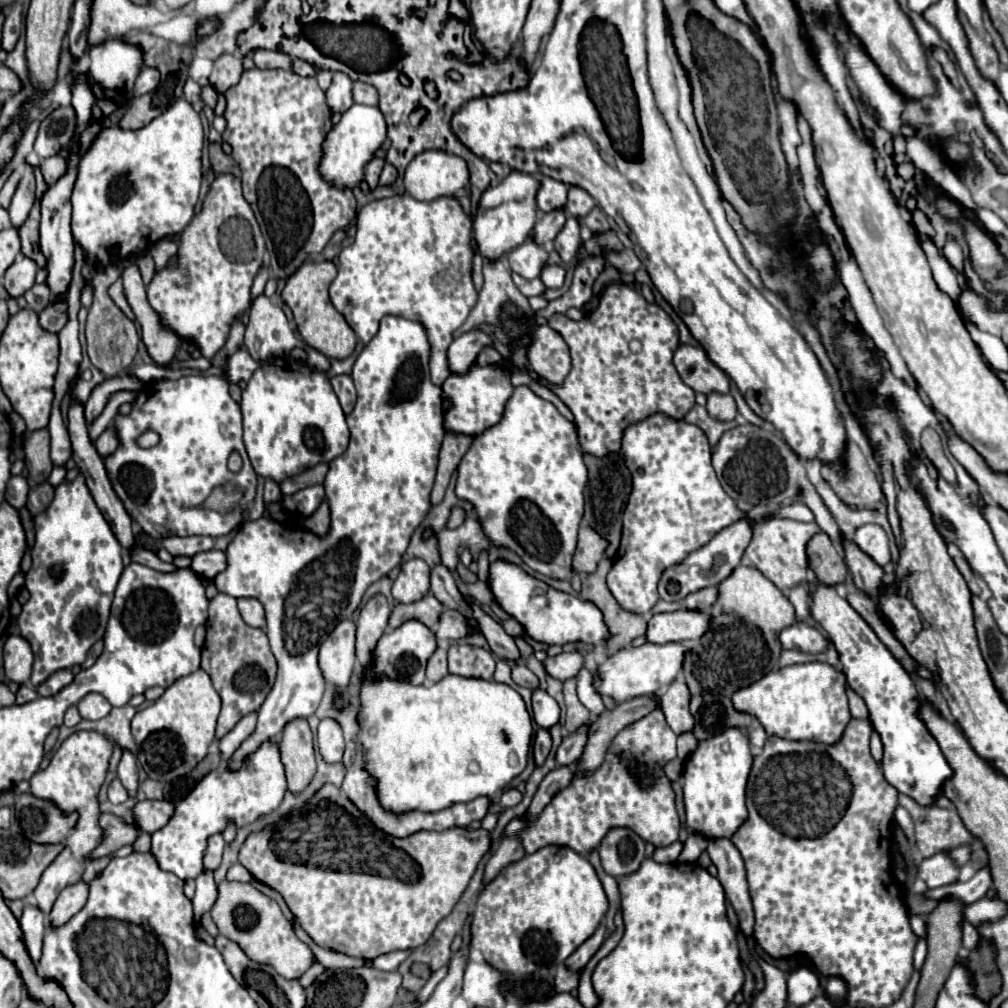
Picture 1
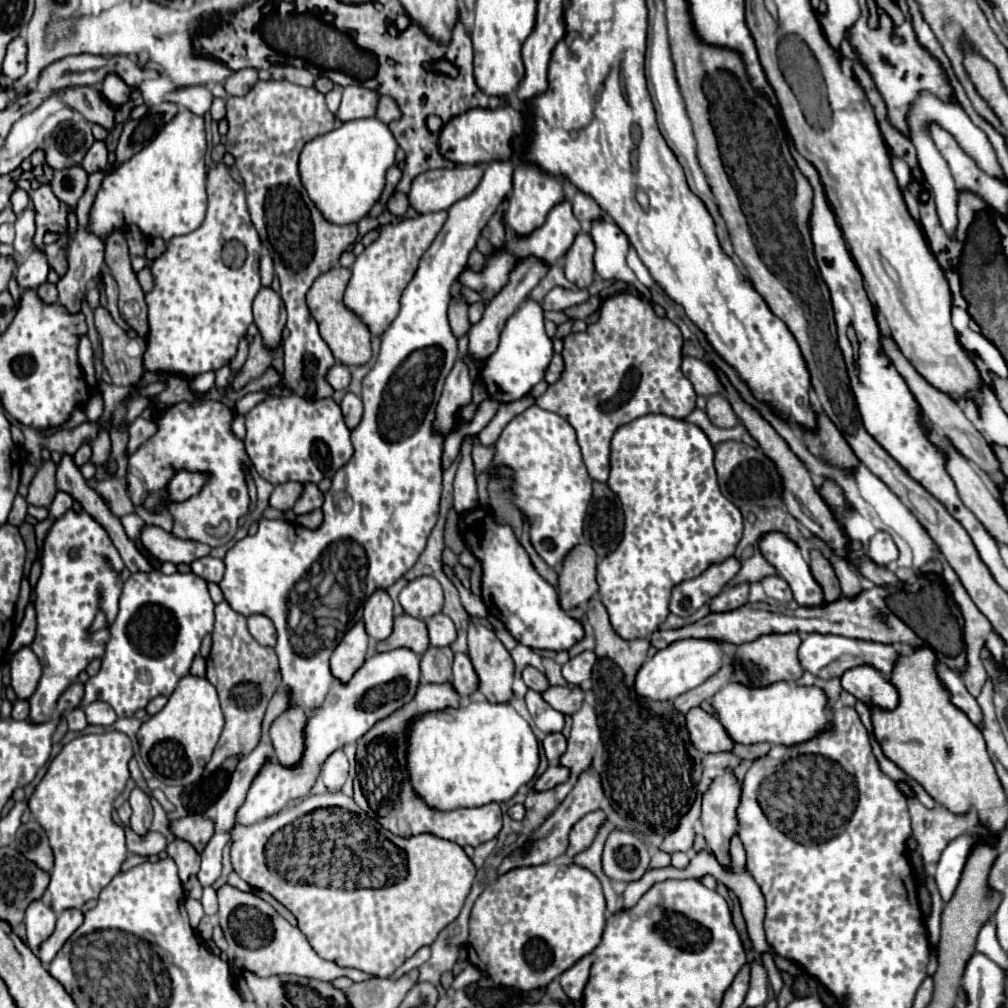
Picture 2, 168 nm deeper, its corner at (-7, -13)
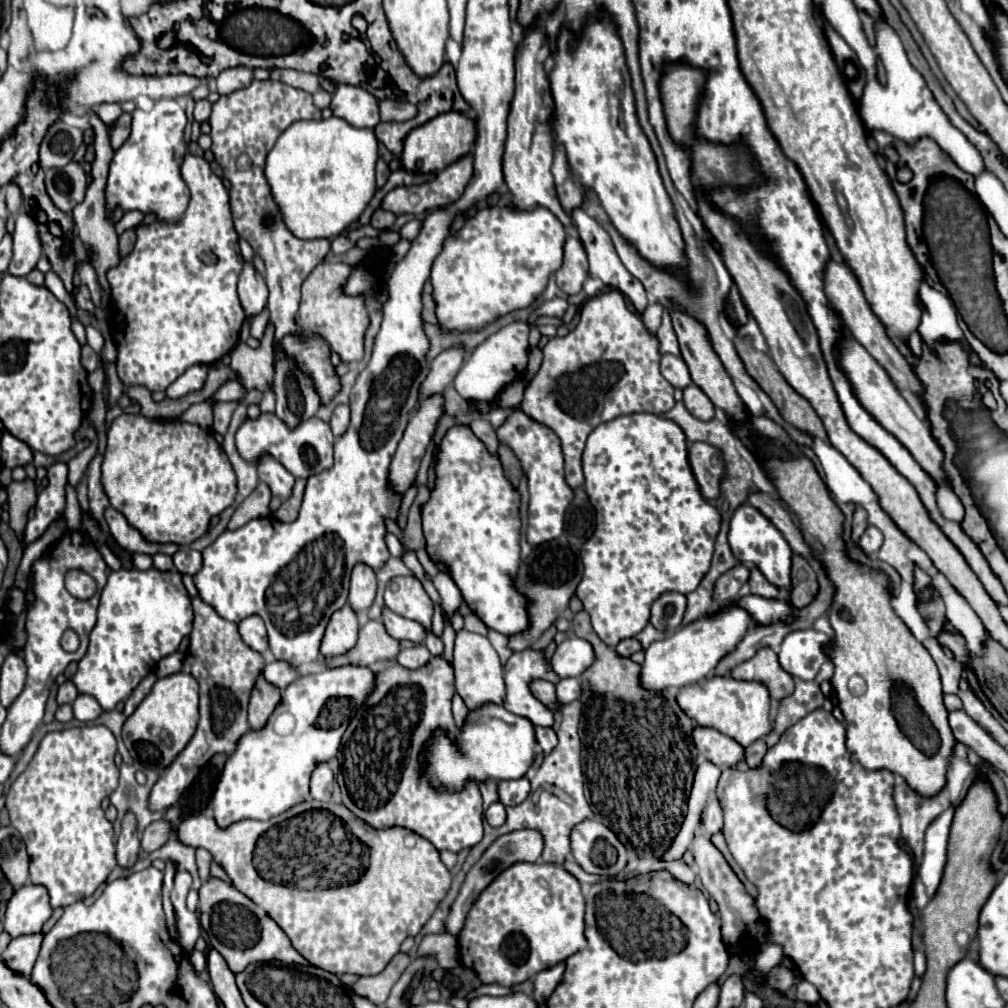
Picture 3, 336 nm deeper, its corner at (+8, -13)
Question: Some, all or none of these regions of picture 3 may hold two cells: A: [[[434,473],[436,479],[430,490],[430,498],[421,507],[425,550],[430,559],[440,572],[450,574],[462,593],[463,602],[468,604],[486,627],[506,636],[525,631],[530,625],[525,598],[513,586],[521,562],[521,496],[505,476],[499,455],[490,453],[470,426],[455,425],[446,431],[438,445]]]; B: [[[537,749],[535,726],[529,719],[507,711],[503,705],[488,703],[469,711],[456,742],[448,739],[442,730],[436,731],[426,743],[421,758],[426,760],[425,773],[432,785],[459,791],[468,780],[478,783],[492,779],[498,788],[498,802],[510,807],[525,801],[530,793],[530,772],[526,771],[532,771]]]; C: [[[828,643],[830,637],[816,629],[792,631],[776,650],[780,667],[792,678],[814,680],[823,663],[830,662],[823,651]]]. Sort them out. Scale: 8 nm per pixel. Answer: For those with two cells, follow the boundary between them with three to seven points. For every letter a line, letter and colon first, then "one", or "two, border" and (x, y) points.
A: one
B: two, border (527, 776), (511, 779), (496, 781)
C: one

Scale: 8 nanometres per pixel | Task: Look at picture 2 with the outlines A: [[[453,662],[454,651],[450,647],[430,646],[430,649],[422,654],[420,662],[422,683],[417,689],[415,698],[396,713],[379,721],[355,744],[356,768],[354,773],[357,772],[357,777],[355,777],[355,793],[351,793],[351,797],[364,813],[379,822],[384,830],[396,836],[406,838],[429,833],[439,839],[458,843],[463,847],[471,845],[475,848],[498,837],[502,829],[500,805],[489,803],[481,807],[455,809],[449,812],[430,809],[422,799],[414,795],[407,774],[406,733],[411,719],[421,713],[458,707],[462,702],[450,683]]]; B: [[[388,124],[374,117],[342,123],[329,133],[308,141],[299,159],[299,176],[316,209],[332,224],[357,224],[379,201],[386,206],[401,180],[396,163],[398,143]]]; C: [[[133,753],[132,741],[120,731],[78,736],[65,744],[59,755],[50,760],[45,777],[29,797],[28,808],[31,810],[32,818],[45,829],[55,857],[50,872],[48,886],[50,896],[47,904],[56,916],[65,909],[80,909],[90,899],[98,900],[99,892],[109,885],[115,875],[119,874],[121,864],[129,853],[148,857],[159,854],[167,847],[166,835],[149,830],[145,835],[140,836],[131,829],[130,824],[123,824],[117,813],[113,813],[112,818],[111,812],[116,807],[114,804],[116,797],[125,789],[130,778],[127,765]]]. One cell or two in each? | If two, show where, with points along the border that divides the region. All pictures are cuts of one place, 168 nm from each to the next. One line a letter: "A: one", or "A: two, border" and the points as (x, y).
A: two, border (449, 682), (435, 683), (422, 683)
B: two, border (396, 163), (384, 175), (384, 184), (378, 200)
C: two, border (112, 818), (123, 830), (125, 848), (129, 852)

